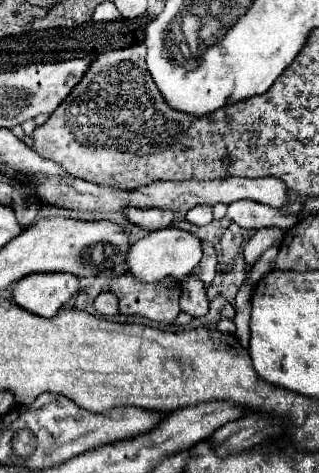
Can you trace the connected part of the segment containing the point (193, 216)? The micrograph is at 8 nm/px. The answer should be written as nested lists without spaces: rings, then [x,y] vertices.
[[[199,205],[199,207],[195,207],[195,209],[191,209],[187,215],[185,215],[185,219],[189,221],[189,223],[193,223],[193,225],[209,225],[211,221],[213,221],[213,213],[211,213],[211,207],[209,205]]]

